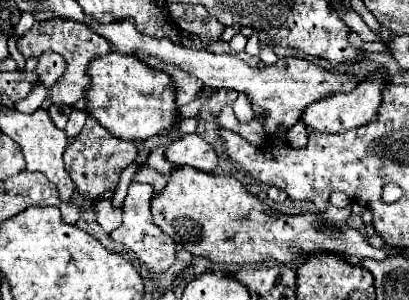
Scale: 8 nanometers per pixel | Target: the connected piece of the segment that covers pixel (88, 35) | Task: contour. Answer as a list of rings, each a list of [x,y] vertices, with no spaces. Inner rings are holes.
[[[66,19],[36,21],[32,25],[32,29],[18,39],[18,49],[22,51],[22,55],[26,59],[30,55],[42,55],[44,51],[56,51],[56,53],[60,53],[66,59],[68,67],[64,71],[64,77],[58,79],[52,85],[52,103],[60,103],[60,105],[74,105],[76,101],[84,99],[84,93],[88,93],[88,89],[90,89],[88,67],[90,67],[92,59],[108,55],[112,51],[108,39],[96,35],[94,31],[88,31],[88,27],[84,27],[84,23],[66,21]]]

